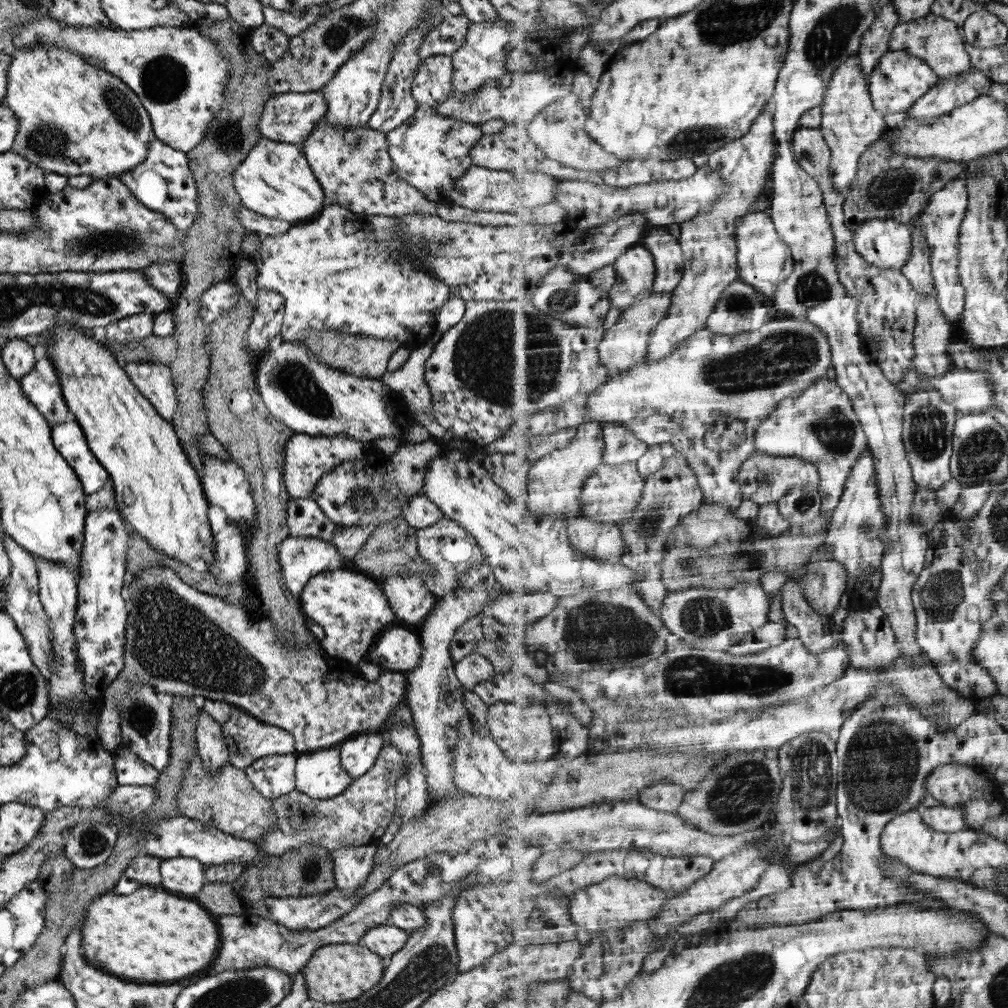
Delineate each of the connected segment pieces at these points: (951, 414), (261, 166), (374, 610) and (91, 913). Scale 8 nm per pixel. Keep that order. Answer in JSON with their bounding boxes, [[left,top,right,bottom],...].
[[904,391,960,491],[231,137,327,225],[297,568,394,665],[81,888,219,982]]

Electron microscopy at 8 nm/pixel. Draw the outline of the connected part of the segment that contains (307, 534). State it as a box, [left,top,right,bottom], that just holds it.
[285,498,339,541]

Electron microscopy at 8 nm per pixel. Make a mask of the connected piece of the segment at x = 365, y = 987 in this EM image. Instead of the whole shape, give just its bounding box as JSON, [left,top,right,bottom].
[300,943,383,1005]

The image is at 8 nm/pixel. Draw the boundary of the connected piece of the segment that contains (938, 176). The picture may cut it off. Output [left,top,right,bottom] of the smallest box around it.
[845,127,964,232]

